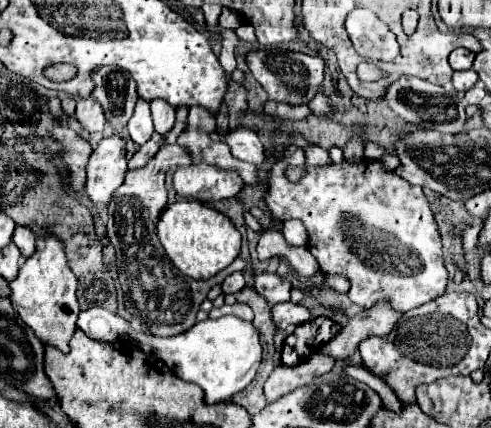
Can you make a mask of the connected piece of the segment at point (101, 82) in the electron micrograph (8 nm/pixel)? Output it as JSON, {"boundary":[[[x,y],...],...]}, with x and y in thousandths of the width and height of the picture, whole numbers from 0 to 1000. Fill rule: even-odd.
{"boundary":[[[204,157],[191,166],[196,208],[187,227],[208,245],[220,278],[265,278],[281,236],[277,189],[240,157]]]}

